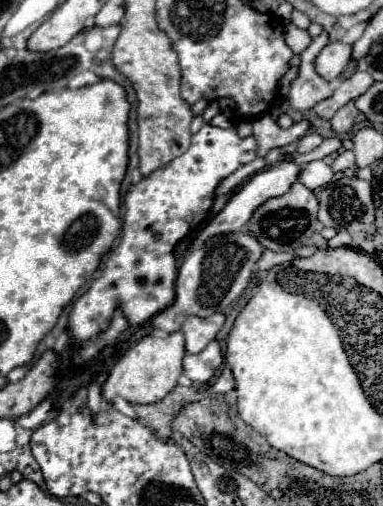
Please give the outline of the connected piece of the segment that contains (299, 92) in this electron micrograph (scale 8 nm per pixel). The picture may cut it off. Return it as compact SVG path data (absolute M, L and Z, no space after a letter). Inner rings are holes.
M322 31L304 51L302 51L302 63L300 63L300 73L296 77L296 81L292 81L292 87L290 87L290 93L288 93L288 99L290 99L290 105L298 111L306 111L306 109L312 109L316 103L328 99L334 89L332 85L322 79L316 69L314 69L314 59L316 55L330 43L328 39L328 33Z

